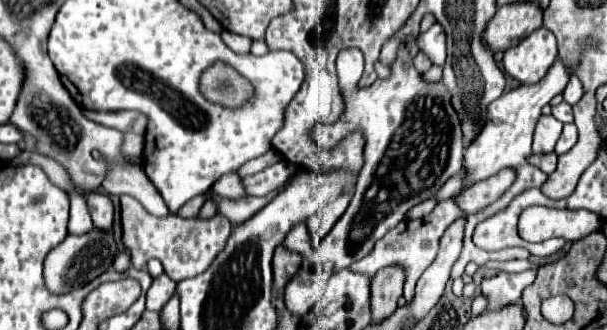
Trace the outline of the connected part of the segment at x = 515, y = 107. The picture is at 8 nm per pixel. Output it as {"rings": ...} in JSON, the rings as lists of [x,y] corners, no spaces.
{"rings":[[[556,58],[556,62],[552,64],[552,70],[548,70],[548,74],[536,82],[536,84],[522,84],[506,94],[502,94],[502,98],[498,98],[496,102],[492,102],[492,106],[488,106],[488,120],[482,128],[482,132],[478,134],[478,138],[466,148],[466,154],[464,154],[464,166],[468,170],[468,178],[466,178],[466,186],[478,182],[478,180],[484,180],[488,176],[494,176],[500,168],[514,168],[518,178],[516,182],[512,184],[512,188],[508,190],[508,194],[504,194],[498,202],[490,204],[488,208],[484,208],[482,212],[478,214],[468,214],[466,216],[466,232],[464,232],[464,248],[462,248],[462,254],[458,258],[458,262],[454,264],[452,268],[452,278],[458,278],[464,274],[464,268],[468,262],[474,262],[478,264],[480,268],[490,262],[490,260],[518,260],[518,258],[530,258],[530,252],[524,250],[524,248],[512,248],[512,250],[502,250],[502,252],[494,252],[492,256],[488,256],[486,250],[480,250],[474,242],[472,242],[472,230],[480,224],[480,220],[484,218],[490,218],[492,214],[496,214],[496,210],[504,210],[504,206],[508,206],[508,202],[512,202],[512,198],[516,198],[516,194],[528,190],[528,188],[538,188],[544,180],[546,180],[546,174],[540,172],[538,168],[534,166],[526,166],[526,156],[532,154],[532,132],[536,128],[536,122],[540,118],[540,110],[556,96],[556,94],[562,94],[564,88],[568,86],[570,82],[570,76],[572,76],[572,68]]]}

